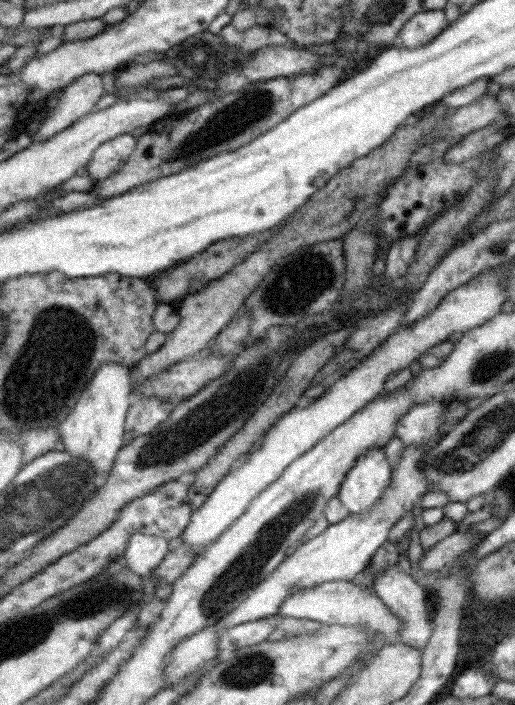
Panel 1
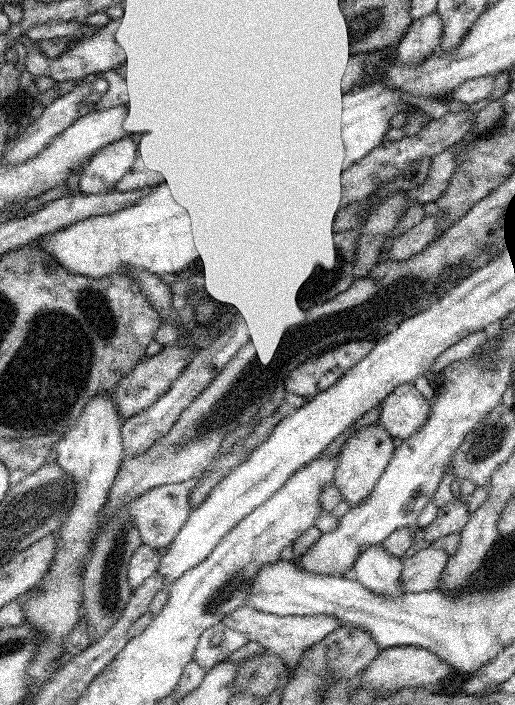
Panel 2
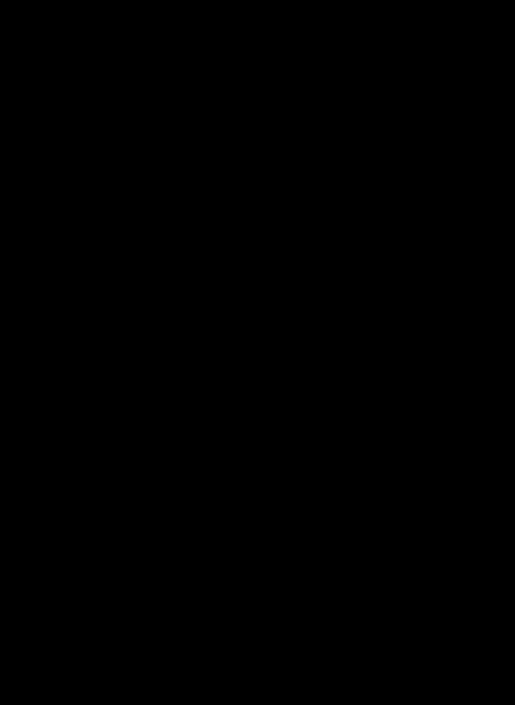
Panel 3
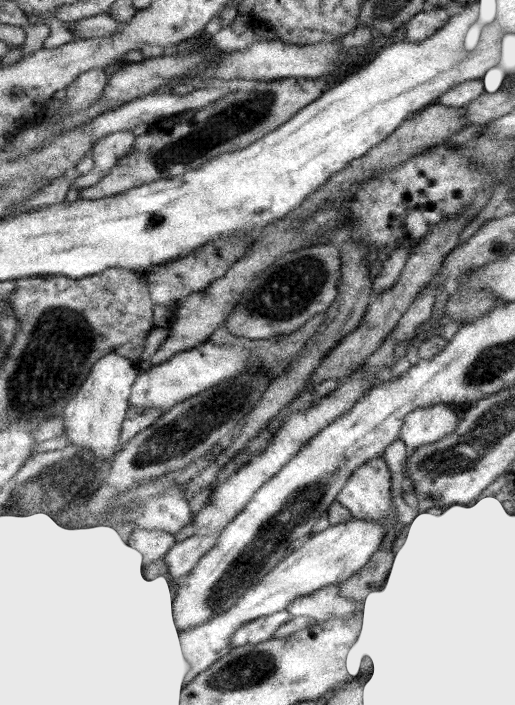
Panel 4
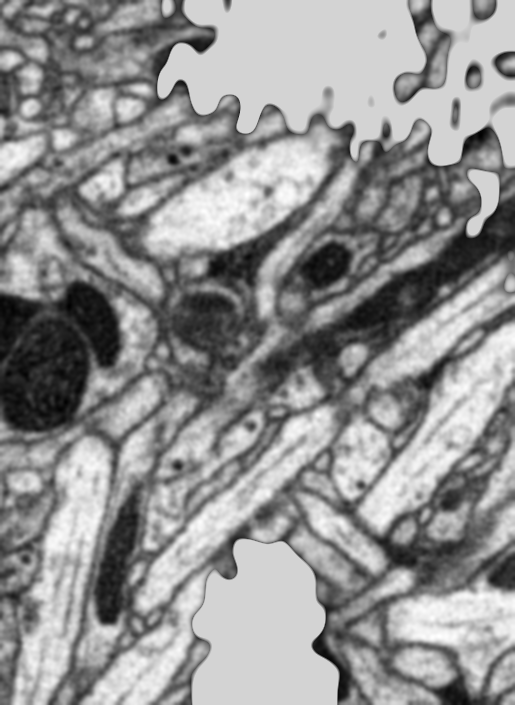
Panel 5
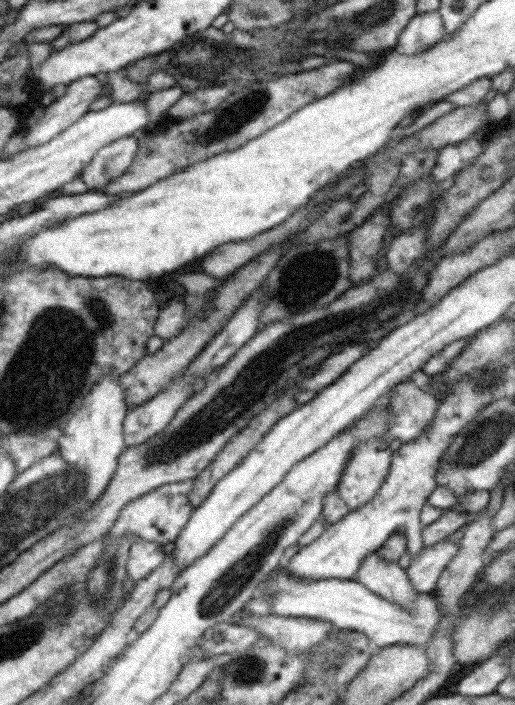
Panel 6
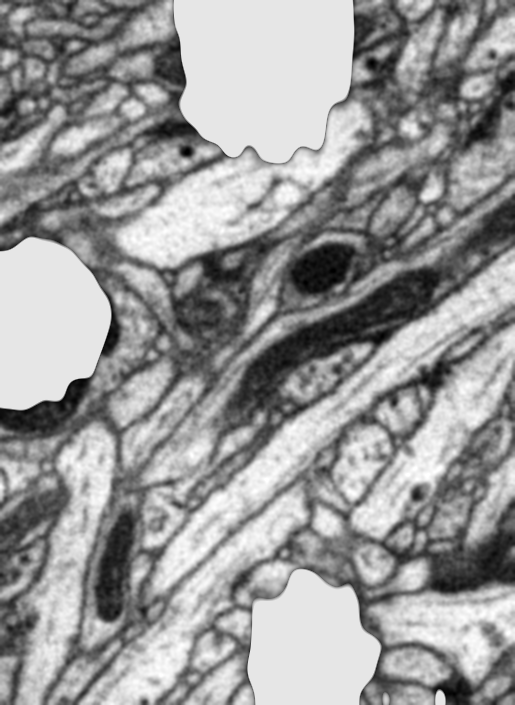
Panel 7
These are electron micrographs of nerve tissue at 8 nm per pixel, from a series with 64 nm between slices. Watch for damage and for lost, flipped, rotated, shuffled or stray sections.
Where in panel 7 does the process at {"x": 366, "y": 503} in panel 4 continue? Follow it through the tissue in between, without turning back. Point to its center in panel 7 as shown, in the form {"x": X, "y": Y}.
{"x": 364, "y": 451}

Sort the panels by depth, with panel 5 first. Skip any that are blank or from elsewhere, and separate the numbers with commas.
5, 7, 2, 6, 1, 4

